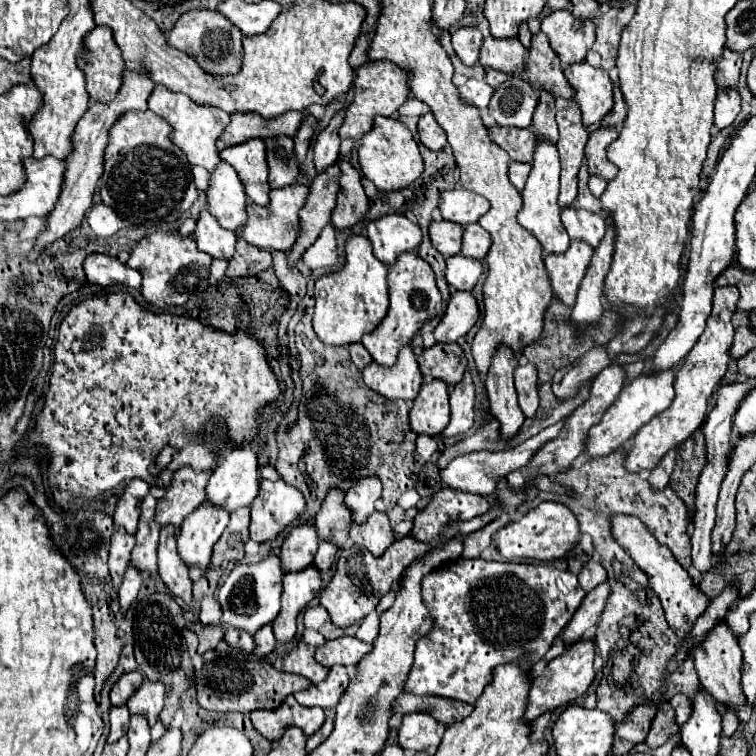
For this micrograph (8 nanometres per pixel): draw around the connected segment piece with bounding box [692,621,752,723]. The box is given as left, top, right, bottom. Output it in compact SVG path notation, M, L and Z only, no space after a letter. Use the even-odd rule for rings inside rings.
M724 621L716 623L716 627L712 627L712 631L708 631L706 641L700 643L700 647L694 647L692 659L694 659L694 665L696 665L696 671L700 675L700 683L702 683L704 691L708 691L720 705L724 703L724 707L736 709L740 723L746 723L750 719L752 709L748 707L746 697L742 693L742 685L740 685L742 651L738 645L738 637L732 635L732 631L726 627Z

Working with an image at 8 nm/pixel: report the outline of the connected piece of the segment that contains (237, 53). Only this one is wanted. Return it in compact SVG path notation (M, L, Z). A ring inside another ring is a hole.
M188 11L178 19L178 23L168 35L168 43L172 47L196 59L196 63L210 75L236 75L240 71L244 55L242 39L244 35L240 33L240 29L234 27L218 11Z

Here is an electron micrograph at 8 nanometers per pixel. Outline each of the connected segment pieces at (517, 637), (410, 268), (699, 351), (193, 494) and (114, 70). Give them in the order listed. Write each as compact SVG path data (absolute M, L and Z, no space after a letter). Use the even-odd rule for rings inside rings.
M456 559L444 567L434 569L422 579L422 597L436 619L436 627L428 637L416 643L414 665L408 673L404 691L414 695L440 695L474 705L484 687L492 679L494 667L500 663L522 661L536 663L552 647L554 639L568 625L578 605L586 597L586 591L578 585L578 577L572 571L562 571L552 565L534 563L498 563L486 559Z
M414 253L398 257L398 261L390 267L388 285L390 285L390 309L386 317L380 321L380 325L362 339L362 345L372 355L372 361L384 367L392 367L396 363L400 347L412 343L416 333L428 321L428 313L436 313L436 307L442 307L442 297L436 287L432 267Z
M734 285L716 287L714 301L712 301L712 313L708 317L706 329L700 335L698 343L692 347L692 351L686 355L684 363L676 371L676 383L674 383L676 397L666 411L656 415L650 423L646 423L636 433L634 445L626 455L626 469L628 471L640 473L640 471L654 469L656 463L670 449L684 443L684 439L688 439L688 435L692 435L692 431L702 427L702 423L708 415L708 399L712 397L716 387L720 387L722 377L728 371L728 363L730 363L728 351L730 351L732 339L734 339L734 327L730 321L732 321L732 313L736 313L736 309L738 309L738 305L736 305L738 299L740 299L740 291Z
M182 467L174 473L172 485L166 489L164 497L156 505L156 523L160 527L172 525L176 533L182 527L182 521L204 501L204 487L210 473L196 473L190 467Z
M96 27L88 33L84 43L88 55L80 59L78 65L86 73L86 91L92 103L108 103L122 87L122 75L126 67L120 49L116 47L108 27Z

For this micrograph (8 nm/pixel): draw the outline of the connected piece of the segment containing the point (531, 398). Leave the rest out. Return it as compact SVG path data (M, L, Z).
M522 363L514 371L514 383L518 391L518 403L520 409L524 411L526 417L536 415L540 395L538 395L538 377L536 377L536 367L532 363Z

